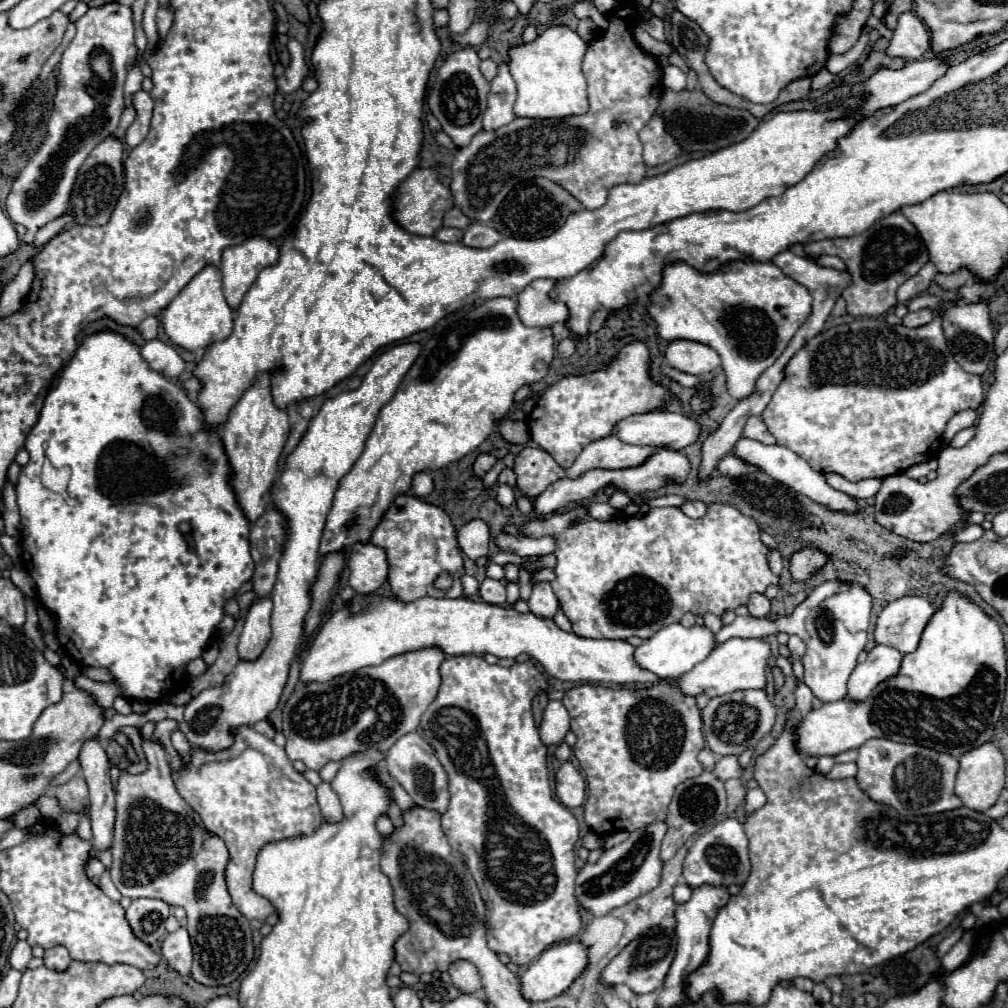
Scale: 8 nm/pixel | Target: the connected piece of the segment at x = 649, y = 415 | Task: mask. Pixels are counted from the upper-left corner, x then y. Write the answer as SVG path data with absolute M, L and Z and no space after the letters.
M646 412L632 414L620 420L618 424L614 424L612 434L626 444L666 446L672 450L680 450L698 440L700 426L686 414Z

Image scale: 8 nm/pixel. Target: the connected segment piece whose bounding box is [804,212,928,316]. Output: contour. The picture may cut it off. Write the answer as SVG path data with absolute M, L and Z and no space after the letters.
M892 212L890 216L872 224L866 232L850 238L828 238L804 244L806 254L834 254L844 260L846 270L852 280L842 290L842 298L848 304L850 316L880 316L896 306L896 290L910 276L918 274L918 270L928 262L928 250L914 228L906 220L902 212Z

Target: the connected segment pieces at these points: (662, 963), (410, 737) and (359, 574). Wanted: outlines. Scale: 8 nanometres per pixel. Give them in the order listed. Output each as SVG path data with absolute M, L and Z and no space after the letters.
M654 928L638 938L634 938L600 974L600 982L604 986L618 986L624 984L628 986L634 994L648 994L658 990L664 984L666 972L670 970L670 964L674 960L676 952L676 934L674 930L662 930Z
M410 732L402 736L388 752L386 752L386 770L390 772L392 778L400 782L400 786L410 794L410 798L416 802L416 806L422 806L426 810L436 810L436 812L446 812L448 802L450 802L450 792L448 792L448 776L436 758L432 746L418 734Z
M356 542L350 550L348 568L348 584L356 592L374 592L386 582L388 576L386 550L372 542Z

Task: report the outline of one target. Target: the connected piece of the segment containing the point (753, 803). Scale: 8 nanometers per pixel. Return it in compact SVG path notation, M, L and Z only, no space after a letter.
M760 788L748 790L748 794L746 794L746 814L762 808L764 802L766 802L766 796L764 796L764 792Z

